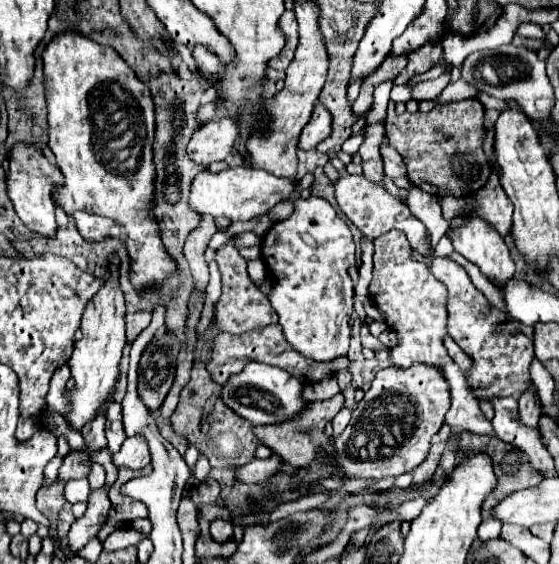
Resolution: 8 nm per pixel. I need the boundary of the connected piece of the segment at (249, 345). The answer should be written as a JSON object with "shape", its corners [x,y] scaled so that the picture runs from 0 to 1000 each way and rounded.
{"shape":[[[483,574],[483,578],[472,578],[465,585],[447,585],[447,589],[436,589],[436,592],[401,592],[394,589],[386,599],[383,599],[383,613],[379,613],[379,631],[369,645],[369,656],[376,660],[376,670],[379,677],[386,681],[401,681],[422,656],[433,656],[444,642],[472,642],[472,645],[487,645],[487,649],[497,649],[504,656],[512,656],[515,663],[522,663],[526,670],[533,670],[537,677],[558,677],[562,670],[587,670],[615,652],[623,652],[623,631],[615,635],[605,635],[601,642],[562,642],[540,628],[533,628],[508,599],[508,589],[497,574]]]}

